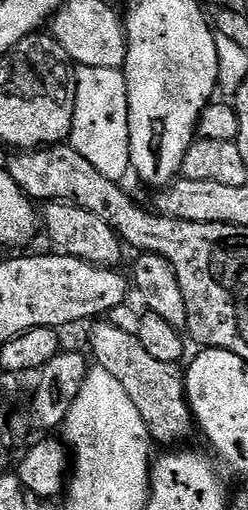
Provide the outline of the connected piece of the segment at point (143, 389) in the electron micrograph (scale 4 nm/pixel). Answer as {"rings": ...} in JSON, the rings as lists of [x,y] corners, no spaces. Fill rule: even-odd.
{"rings":[[[112,320],[97,321],[88,338],[94,362],[96,357],[95,365],[110,372],[110,376],[114,376],[114,380],[126,388],[126,396],[134,400],[134,408],[138,408],[138,416],[142,416],[153,443],[160,445],[161,442],[164,448],[172,448],[175,442],[186,441],[192,430],[194,434],[194,419],[184,383],[185,371],[177,363],[150,356],[150,352],[142,348],[142,340],[138,340],[135,332],[123,330],[108,321]]]}

